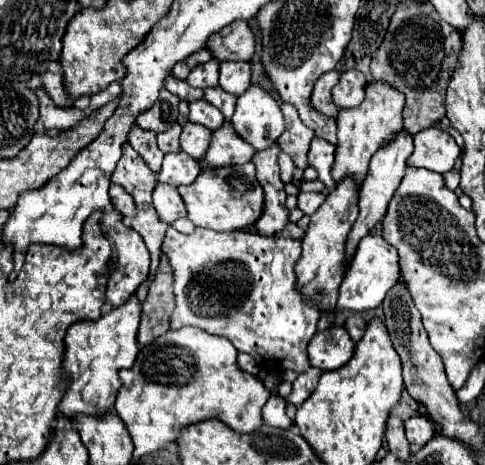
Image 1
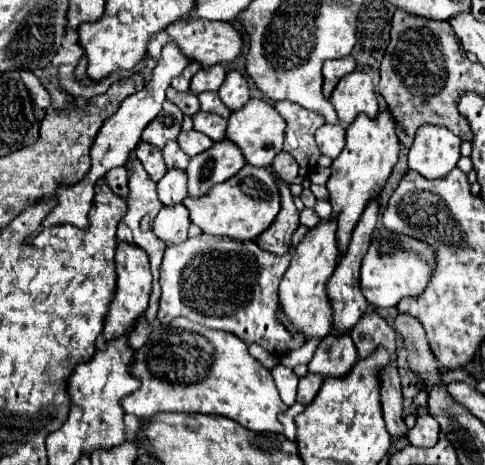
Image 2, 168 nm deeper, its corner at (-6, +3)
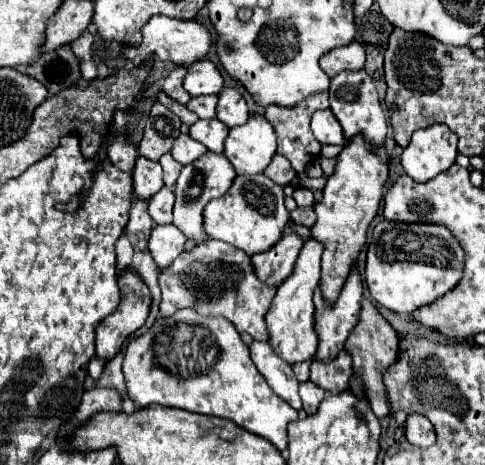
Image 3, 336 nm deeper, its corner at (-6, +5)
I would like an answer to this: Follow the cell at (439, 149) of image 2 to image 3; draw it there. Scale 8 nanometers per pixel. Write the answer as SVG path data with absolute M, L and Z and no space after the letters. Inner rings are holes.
M446 125L420 129L412 135L410 145L402 153L402 167L416 183L426 183L454 165L458 155L456 143L456 133Z

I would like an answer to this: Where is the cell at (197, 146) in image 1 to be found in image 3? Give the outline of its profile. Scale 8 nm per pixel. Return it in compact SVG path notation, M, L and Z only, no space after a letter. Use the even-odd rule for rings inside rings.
M180 135L180 137L174 141L170 153L172 153L172 157L174 157L180 165L188 165L188 163L196 161L200 155L204 155L206 149L204 149L204 145L196 143L190 135Z

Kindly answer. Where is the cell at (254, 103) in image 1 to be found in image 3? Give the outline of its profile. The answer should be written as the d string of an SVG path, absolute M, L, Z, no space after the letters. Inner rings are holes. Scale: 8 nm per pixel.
M250 117L242 127L234 127L224 141L224 155L238 175L262 173L276 153L276 133L262 117Z

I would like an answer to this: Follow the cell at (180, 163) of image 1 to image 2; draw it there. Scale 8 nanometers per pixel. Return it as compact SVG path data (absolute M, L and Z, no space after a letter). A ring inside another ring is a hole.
M168 171L160 181L158 181L158 197L164 205L174 205L174 203L182 203L182 199L186 197L188 189L188 179L186 179L186 171Z

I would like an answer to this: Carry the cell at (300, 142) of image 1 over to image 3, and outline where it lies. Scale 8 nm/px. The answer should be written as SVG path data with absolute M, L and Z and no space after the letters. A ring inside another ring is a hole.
M324 91L324 93L314 93L312 97L306 97L304 101L296 103L294 107L278 107L278 105L266 107L264 117L270 121L270 125L272 125L274 131L276 131L276 137L278 137L278 139L276 139L276 141L278 141L276 153L284 155L298 173L306 171L306 167L320 157L320 147L322 147L322 145L316 141L316 137L314 137L312 131L310 131L310 117L312 117L314 111L326 109L326 107L328 107L328 93L326 93L326 91Z

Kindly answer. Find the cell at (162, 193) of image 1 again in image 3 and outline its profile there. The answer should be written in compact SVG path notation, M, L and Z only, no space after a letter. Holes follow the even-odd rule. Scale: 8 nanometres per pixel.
M158 225L148 239L148 251L160 271L168 269L172 261L184 251L186 237L174 225Z

